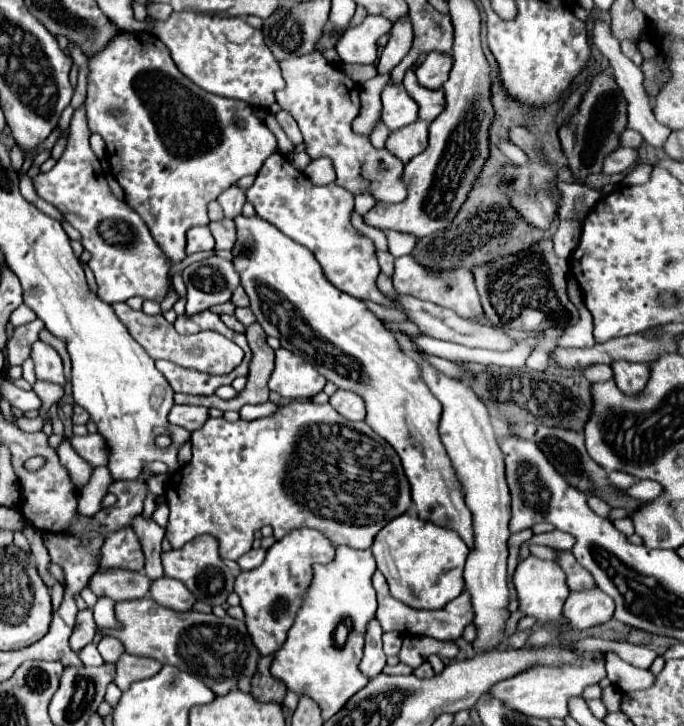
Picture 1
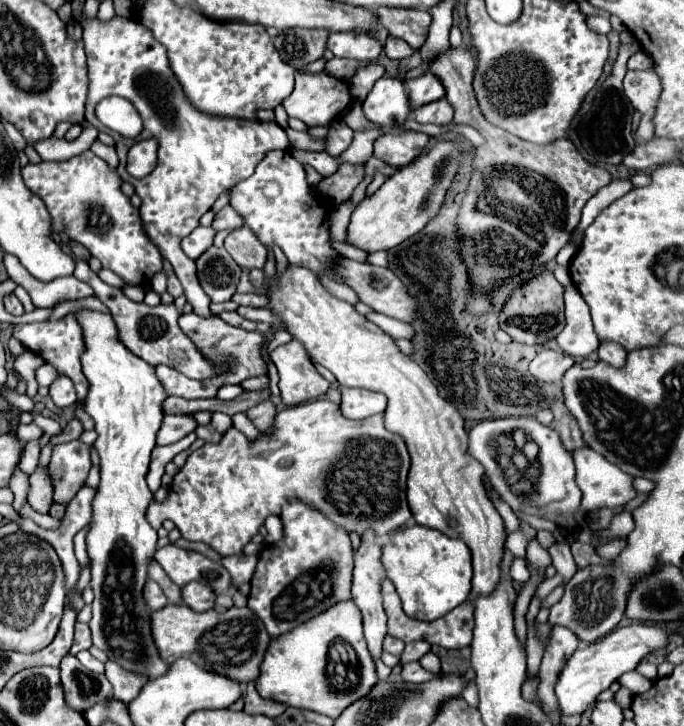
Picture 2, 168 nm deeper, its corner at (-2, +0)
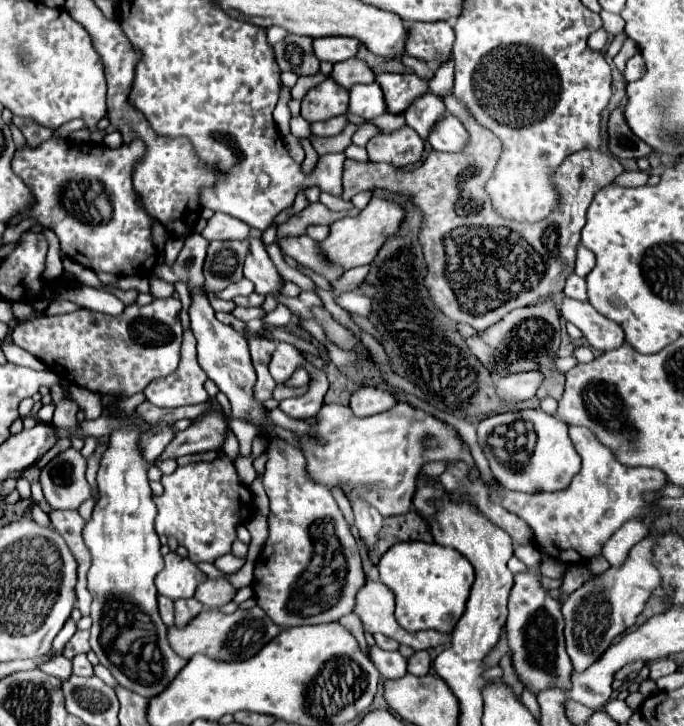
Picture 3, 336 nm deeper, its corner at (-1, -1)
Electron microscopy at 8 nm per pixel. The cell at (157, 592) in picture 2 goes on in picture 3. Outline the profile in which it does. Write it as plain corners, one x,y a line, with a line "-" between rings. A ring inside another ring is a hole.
158,595
158,609
160,609
160,617
162,621
170,627
174,625
174,605
172,605
172,599
164,597
164,595

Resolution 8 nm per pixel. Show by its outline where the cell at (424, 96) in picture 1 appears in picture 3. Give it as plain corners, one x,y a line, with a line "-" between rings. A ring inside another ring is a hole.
444,115
430,131
428,143
434,151
460,151
468,135
454,115

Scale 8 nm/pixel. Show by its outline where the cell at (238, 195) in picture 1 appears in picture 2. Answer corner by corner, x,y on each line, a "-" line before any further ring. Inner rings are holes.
225,206
221,208
217,214
215,214
215,220
213,220
213,230
221,232
221,230
235,230
235,228
241,228
245,222
243,218
239,218
239,214
231,208
231,206

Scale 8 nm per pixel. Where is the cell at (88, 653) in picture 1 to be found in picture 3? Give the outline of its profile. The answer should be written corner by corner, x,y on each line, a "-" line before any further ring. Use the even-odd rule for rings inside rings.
76,655
72,659
72,665
74,665
74,675
80,675
80,677
92,677
94,671
92,671
92,663
86,659
86,655

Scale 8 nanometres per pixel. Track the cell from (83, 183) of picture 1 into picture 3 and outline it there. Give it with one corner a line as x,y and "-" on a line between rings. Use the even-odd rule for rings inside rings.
48,139
36,149
30,149
26,145
24,151
16,151
12,159
14,173
30,187
30,191
36,197
36,205
32,207
30,215
42,225
56,233
60,239
62,251
80,265
94,269
94,271
106,271
114,273
118,277
124,275
140,275
148,277
152,269
156,267
156,249
150,239
150,225
152,217
136,205
136,191
132,187
132,167
134,161
140,159
144,153
144,143
140,139
134,139
130,145
122,145
118,149
106,149
106,147
74,147
64,139

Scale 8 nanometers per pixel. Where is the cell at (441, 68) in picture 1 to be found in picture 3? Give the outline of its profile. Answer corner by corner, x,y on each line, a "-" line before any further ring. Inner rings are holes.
428,91
424,93
422,97
414,99
410,103
410,107
404,111
404,117
406,117
406,125
412,127
422,139
428,137
430,133
430,127
442,119
446,107
444,107
444,101
442,97
438,97
436,93

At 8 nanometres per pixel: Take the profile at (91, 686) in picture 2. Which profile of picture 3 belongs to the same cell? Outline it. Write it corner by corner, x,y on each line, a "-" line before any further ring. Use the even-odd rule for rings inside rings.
58,655
58,657
54,657
50,663
46,663
46,667
44,667
42,671
58,677
60,681
66,681
66,679
70,679
70,675
72,675
72,663
70,663
64,655

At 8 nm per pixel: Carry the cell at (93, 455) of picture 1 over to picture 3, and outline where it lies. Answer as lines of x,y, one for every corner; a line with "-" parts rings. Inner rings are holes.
76,449
58,453
40,473
44,497
52,509
78,509
90,495
90,485
84,477
86,459

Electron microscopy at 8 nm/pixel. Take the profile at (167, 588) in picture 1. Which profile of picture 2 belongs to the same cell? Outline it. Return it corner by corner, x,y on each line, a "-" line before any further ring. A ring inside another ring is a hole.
189,582
181,592
183,592
183,602
195,612
205,612
215,606
217,594
211,592
211,586
205,586
199,582

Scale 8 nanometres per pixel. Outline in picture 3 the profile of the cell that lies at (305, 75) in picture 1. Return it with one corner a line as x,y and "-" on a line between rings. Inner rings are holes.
332,77
322,81
320,85
312,87
304,99
302,99
302,109
300,115
308,121
326,121
330,117
344,115
348,111
348,93
344,87
340,87

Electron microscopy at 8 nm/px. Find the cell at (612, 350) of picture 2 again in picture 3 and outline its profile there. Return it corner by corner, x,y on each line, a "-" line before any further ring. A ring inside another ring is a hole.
564,295
560,305
560,315
562,319
580,327
588,343
598,351
612,351
624,343
622,329
616,323
602,319
602,315
598,315
598,311
590,307
590,303
582,303
578,299

